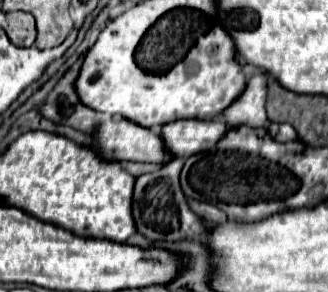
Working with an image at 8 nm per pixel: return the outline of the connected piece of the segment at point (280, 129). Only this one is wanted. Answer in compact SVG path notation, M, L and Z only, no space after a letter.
M270 124L270 134L274 140L280 140L280 142L296 140L296 132L292 130L290 124Z

